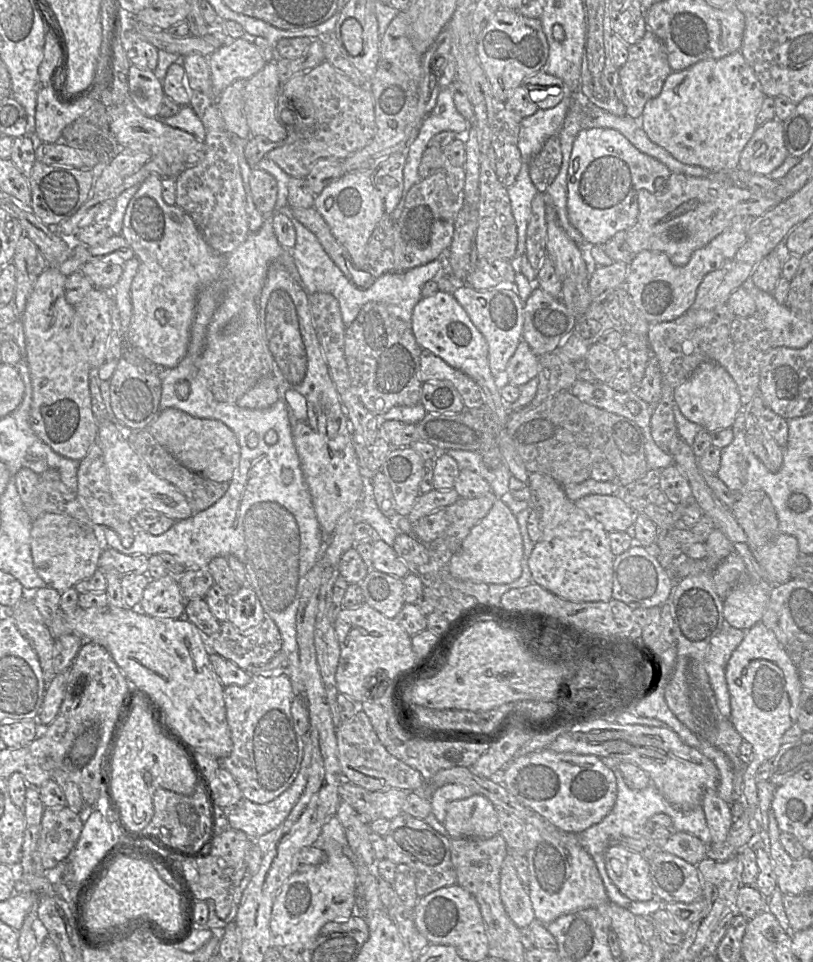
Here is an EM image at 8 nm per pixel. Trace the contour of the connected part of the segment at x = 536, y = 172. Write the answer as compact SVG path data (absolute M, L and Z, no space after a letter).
M552 136L529 162L529 176L539 193L543 193L560 171L562 154L559 139Z

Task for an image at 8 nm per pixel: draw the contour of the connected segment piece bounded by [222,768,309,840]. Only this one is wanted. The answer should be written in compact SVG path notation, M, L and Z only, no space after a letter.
M300 768L291 786L272 801L258 804L242 798L237 803L222 808L229 826L256 840L282 825L303 793L308 778L306 768Z

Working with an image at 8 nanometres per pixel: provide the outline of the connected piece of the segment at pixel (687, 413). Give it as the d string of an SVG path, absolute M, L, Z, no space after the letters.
M713 361L698 365L688 379L674 389L673 399L685 418L708 432L731 428L742 408L736 382L724 367Z

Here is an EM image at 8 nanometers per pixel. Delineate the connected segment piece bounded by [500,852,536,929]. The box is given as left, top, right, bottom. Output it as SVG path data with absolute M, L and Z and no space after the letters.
M510 852L500 872L500 896L507 914L518 928L527 928L536 921L528 888L518 877Z

